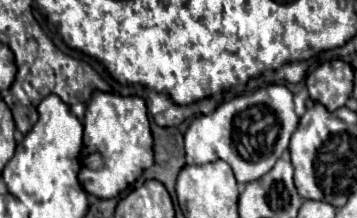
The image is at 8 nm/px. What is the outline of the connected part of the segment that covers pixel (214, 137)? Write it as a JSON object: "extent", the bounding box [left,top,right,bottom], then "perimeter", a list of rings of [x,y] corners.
{"extent":[184,84,298,184],"perimeter":[[[270,84],[254,94],[238,96],[220,104],[212,114],[192,120],[184,134],[186,158],[194,164],[216,162],[216,158],[230,164],[238,184],[248,184],[264,176],[288,150],[290,136],[298,128],[292,92],[282,84]]]}

